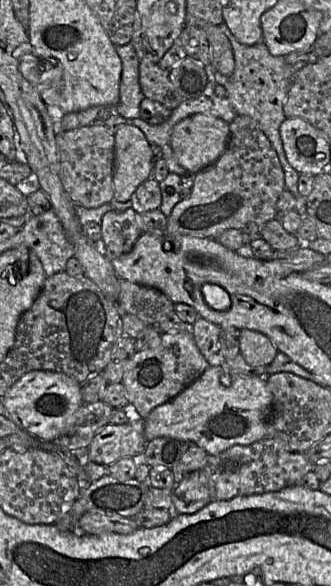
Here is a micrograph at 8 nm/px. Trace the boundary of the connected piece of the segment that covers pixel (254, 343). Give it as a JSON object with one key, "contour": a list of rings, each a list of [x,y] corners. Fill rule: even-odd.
{"contour":[[[250,329],[240,330],[239,351],[246,363],[254,367],[267,367],[278,352],[266,335]]]}

